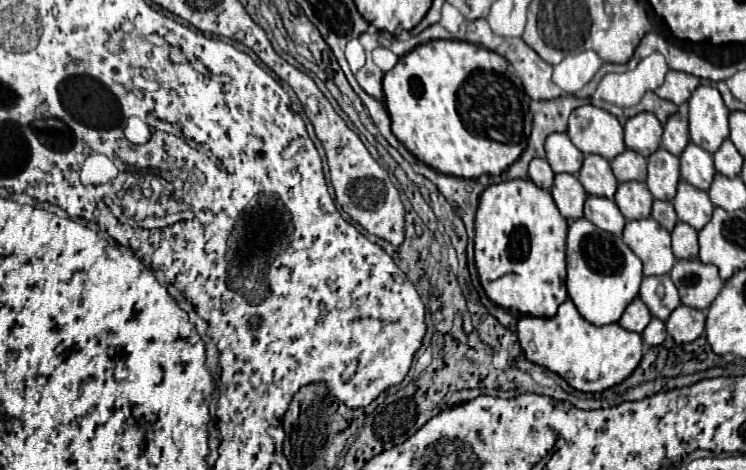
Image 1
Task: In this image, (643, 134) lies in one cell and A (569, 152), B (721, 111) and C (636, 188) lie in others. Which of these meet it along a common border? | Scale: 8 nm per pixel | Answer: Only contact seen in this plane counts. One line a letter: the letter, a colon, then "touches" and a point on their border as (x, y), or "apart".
A: apart
B: apart
C: apart

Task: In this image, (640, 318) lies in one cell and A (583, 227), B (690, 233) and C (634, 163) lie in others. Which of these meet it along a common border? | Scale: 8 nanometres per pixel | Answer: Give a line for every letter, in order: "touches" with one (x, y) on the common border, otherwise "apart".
A: touches (626, 307)
B: apart
C: apart

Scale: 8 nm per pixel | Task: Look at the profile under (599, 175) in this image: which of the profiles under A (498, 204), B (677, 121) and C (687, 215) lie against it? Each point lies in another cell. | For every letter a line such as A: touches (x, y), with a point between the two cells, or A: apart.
A: apart
B: apart
C: apart

